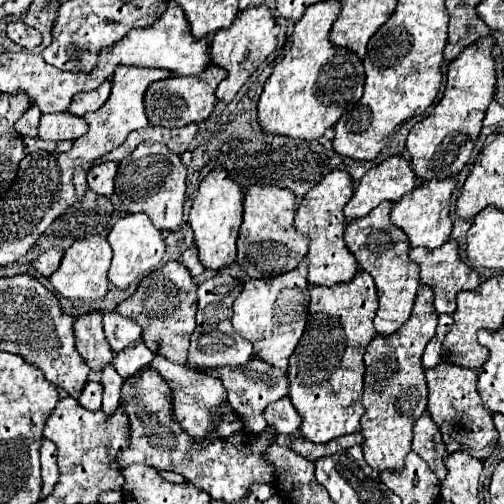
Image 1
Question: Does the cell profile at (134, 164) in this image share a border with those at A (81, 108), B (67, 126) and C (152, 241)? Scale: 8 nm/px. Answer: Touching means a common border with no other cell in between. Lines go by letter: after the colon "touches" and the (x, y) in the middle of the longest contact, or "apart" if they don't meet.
A: apart
B: apart
C: touches (148, 216)

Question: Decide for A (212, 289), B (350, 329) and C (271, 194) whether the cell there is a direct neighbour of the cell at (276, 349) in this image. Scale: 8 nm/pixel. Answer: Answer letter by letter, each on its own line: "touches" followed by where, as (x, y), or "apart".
A: touches (233, 326)
B: touches (304, 327)
C: touches (276, 275)

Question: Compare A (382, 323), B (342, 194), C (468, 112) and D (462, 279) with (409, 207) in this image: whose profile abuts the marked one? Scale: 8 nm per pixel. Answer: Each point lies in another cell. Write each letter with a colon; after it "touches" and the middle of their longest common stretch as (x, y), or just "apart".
A: touches (399, 227)
B: apart
C: touches (437, 179)
D: touches (431, 248)

